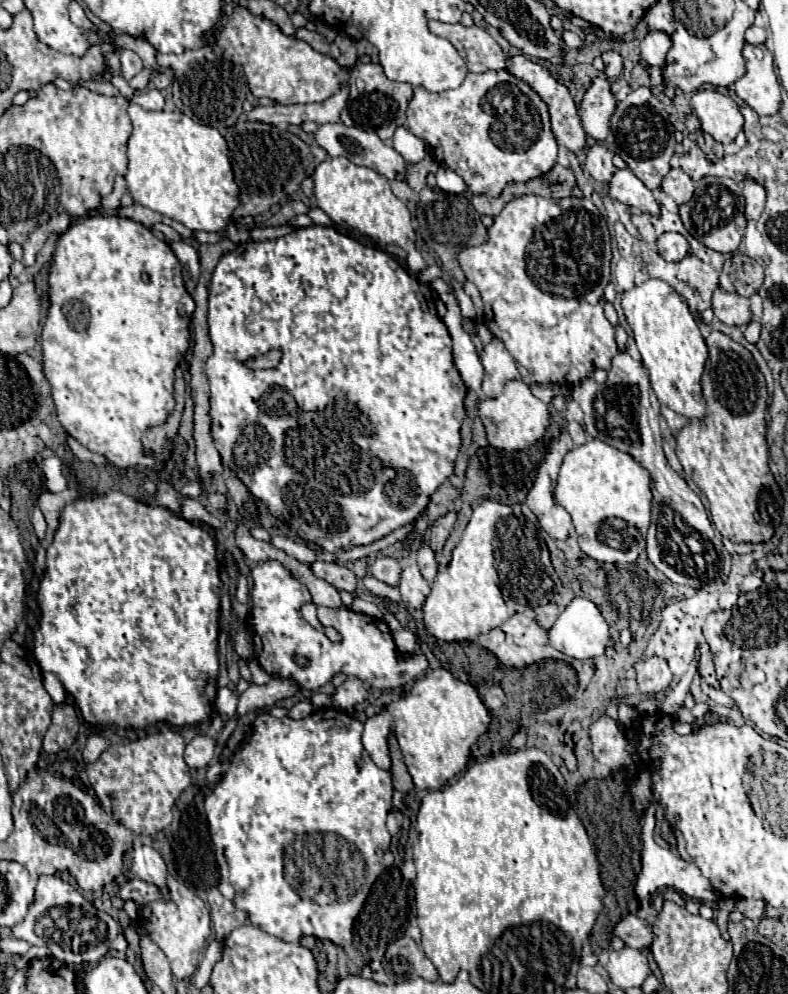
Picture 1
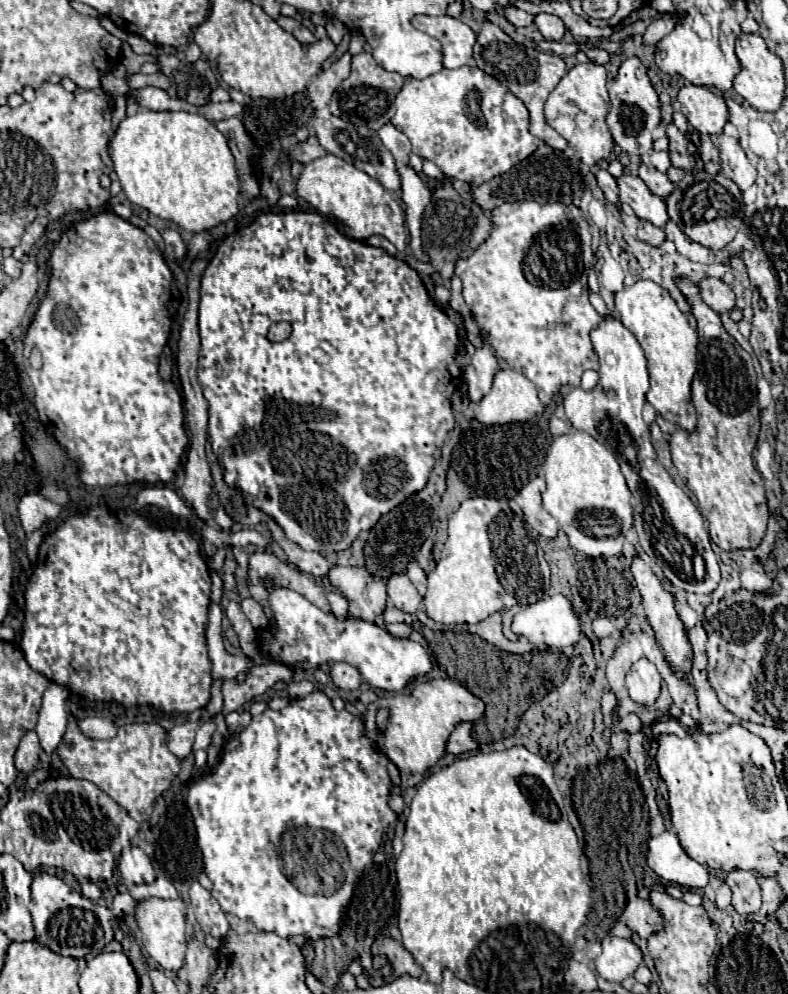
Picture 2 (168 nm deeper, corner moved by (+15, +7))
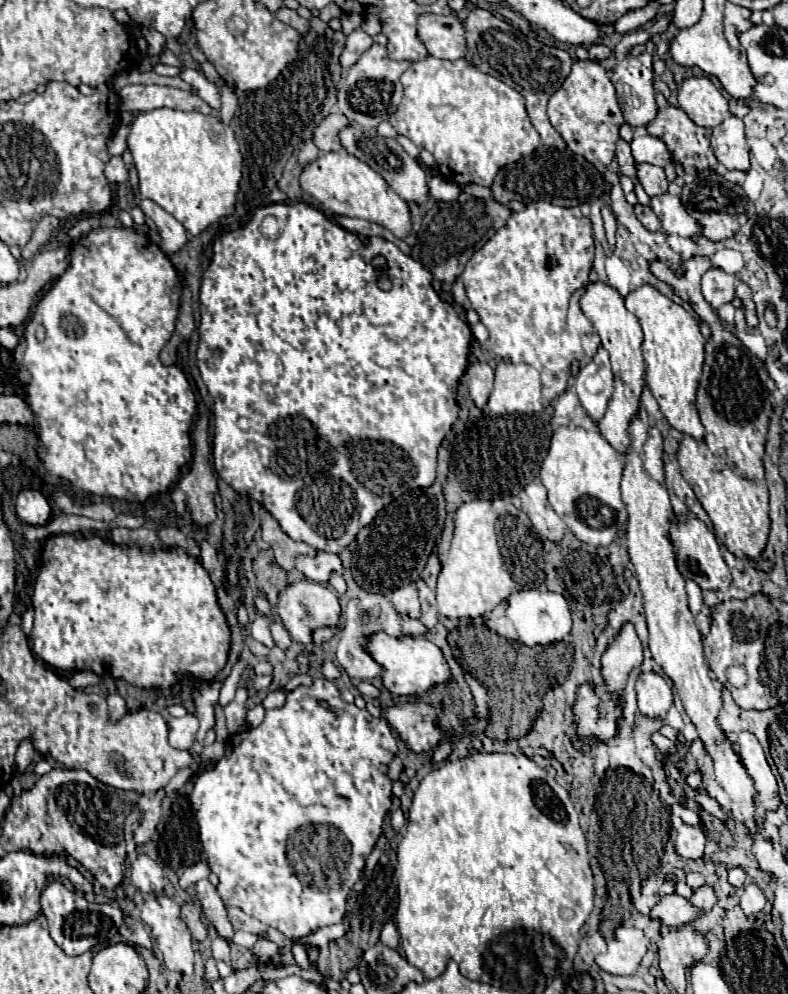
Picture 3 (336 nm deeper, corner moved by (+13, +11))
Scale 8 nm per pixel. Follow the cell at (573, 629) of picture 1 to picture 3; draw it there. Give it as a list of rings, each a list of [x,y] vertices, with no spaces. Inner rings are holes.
[[[524,589],[522,593],[512,593],[508,597],[506,617],[512,621],[518,639],[528,647],[562,641],[572,629],[572,617],[566,599],[560,593],[552,593],[544,589]]]

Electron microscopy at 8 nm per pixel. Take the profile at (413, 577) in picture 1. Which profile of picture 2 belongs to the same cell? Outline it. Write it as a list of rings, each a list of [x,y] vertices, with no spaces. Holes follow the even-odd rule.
[[[394,573],[388,579],[388,597],[404,613],[414,613],[422,609],[422,595],[416,591],[412,581],[408,581],[406,573]]]

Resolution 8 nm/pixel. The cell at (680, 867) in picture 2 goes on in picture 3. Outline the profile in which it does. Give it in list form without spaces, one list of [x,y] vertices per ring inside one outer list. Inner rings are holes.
[[[692,825],[680,827],[676,849],[682,857],[700,859],[704,855],[704,843],[706,843],[706,837],[704,837],[702,827],[692,827]]]

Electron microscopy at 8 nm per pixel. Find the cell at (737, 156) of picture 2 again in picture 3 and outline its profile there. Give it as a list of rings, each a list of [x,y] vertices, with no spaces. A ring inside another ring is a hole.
[[[728,115],[718,127],[712,129],[712,151],[728,171],[750,169],[750,147],[744,137],[742,119]]]

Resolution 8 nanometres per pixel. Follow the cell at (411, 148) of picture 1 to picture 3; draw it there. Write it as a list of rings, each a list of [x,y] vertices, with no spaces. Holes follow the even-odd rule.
[[[442,175],[430,177],[430,195],[434,199],[454,199],[458,197],[458,193],[460,193],[460,187],[454,185],[452,181],[446,181]]]

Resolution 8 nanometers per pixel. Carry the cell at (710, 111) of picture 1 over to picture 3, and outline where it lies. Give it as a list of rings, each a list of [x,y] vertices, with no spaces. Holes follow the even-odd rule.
[[[688,77],[678,89],[678,103],[684,113],[702,127],[716,127],[728,115],[728,101],[708,77]]]

